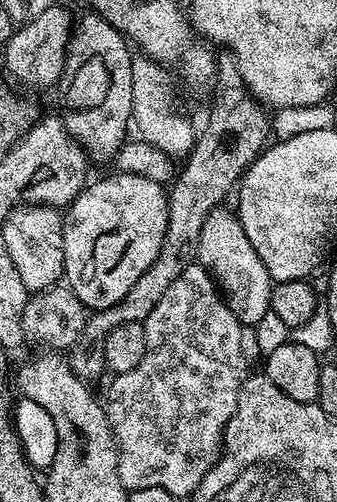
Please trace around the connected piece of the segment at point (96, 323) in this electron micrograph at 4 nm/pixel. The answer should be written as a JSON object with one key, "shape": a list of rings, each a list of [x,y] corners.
{"shape":[[[222,50],[216,56],[216,78],[212,85],[212,104],[206,124],[199,131],[185,166],[177,173],[168,190],[166,236],[154,264],[138,278],[134,287],[118,304],[93,311],[83,326],[78,341],[68,350],[69,366],[81,379],[95,382],[107,371],[105,364],[106,339],[110,332],[124,322],[143,322],[155,304],[166,294],[167,288],[197,259],[198,239],[202,234],[205,216],[219,207],[231,190],[241,181],[247,168],[267,145],[271,121],[265,107],[249,93],[239,58],[232,51]]]}

